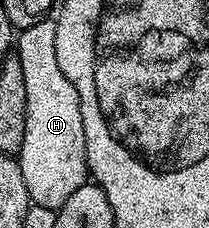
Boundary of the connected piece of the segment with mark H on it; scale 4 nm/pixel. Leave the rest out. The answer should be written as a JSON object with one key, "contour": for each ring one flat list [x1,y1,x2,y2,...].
{"contour":[[47,17,28,29,18,31,16,35,16,54,21,67,24,69,24,86,26,92,28,92,28,126,24,129,24,145,16,158,20,165,20,173,24,173,24,185,28,185,28,197,31,203,44,205,44,209,52,209,57,212,58,208,64,205,64,201,68,201,68,197,72,197,72,193,76,193,76,189,80,189,87,183,88,172,86,170,86,146,84,145,84,117,80,113,80,97,76,93,76,85,72,85,72,81,68,81,68,77,64,75,64,69,60,69,60,61,57,60,55,20]]}

